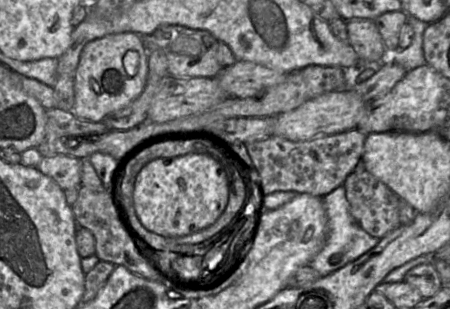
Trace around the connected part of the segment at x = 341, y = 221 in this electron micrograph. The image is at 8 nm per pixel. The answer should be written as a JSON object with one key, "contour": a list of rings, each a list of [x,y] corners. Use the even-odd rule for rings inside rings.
{"contour":[[[344,185],[338,186],[325,195],[322,202],[327,216],[327,239],[322,250],[309,263],[309,266],[314,268],[321,277],[327,276],[358,259],[374,248],[380,240],[364,231],[351,215]]]}

